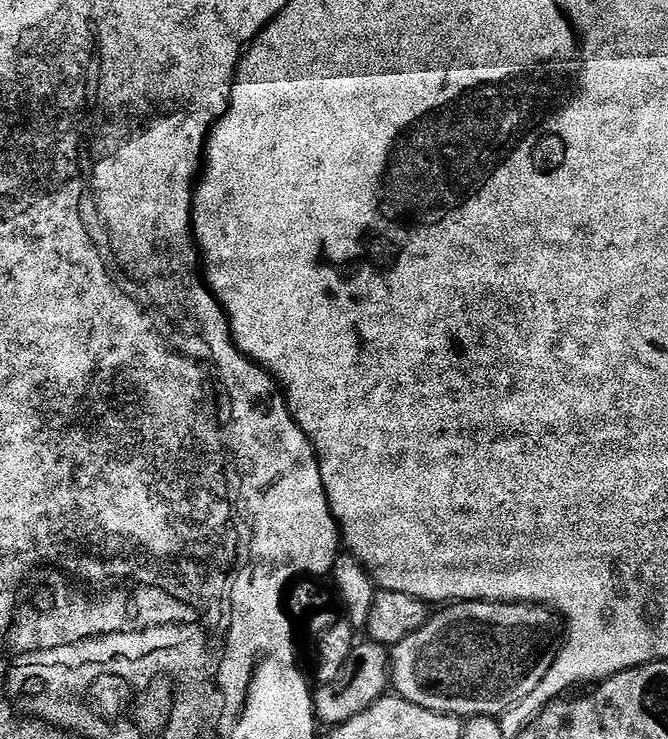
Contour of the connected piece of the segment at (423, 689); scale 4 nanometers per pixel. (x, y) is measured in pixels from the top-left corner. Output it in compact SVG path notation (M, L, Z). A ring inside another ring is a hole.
M462 600L449 603L441 607L437 614L429 615L428 621L410 638L398 642L390 652L390 684L394 689L395 695L401 696L404 700L414 702L431 712L438 712L450 716L459 716L461 718L471 718L474 716L495 716L505 712L514 702L522 702L526 694L531 694L534 686L550 674L550 666L558 658L561 647L566 639L566 625L559 612L553 612L552 609L544 607L542 604L491 604L489 600Z

